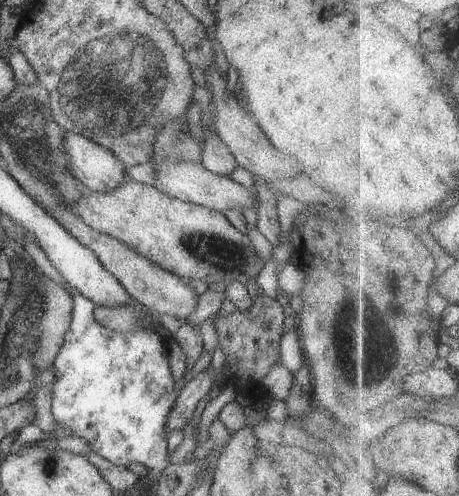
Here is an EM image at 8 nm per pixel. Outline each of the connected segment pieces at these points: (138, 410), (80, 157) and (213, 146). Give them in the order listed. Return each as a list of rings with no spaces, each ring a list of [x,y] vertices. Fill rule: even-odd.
[[[69,288],[73,303],[71,320],[66,327],[64,341],[53,359],[54,371],[51,389],[50,411],[57,426],[71,430],[71,435],[89,444],[91,451],[115,464],[124,466],[139,462],[147,468],[151,478],[168,465],[165,422],[176,394],[169,371],[167,347],[160,336],[147,328],[129,333],[111,332],[93,320],[93,302],[81,296],[75,288]]]
[[[64,131],[63,148],[69,158],[72,176],[91,192],[106,193],[125,184],[129,178],[125,166],[103,146],[84,136]]]
[[[209,121],[202,122],[204,140],[200,163],[205,170],[217,176],[231,176],[235,169],[235,161],[227,145],[217,136]]]

